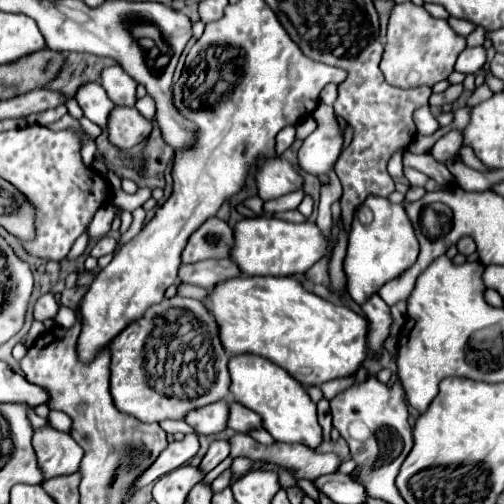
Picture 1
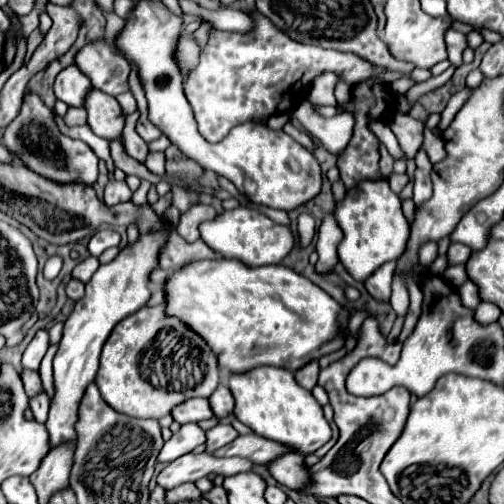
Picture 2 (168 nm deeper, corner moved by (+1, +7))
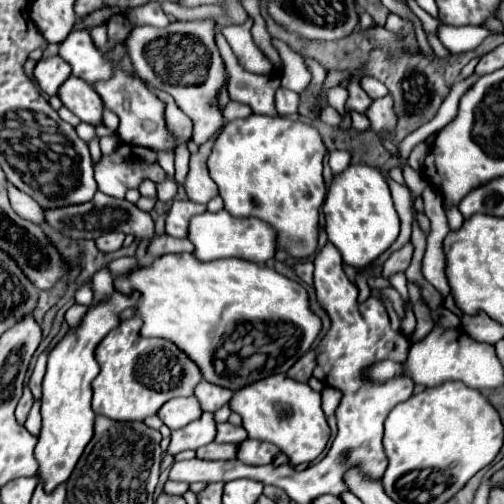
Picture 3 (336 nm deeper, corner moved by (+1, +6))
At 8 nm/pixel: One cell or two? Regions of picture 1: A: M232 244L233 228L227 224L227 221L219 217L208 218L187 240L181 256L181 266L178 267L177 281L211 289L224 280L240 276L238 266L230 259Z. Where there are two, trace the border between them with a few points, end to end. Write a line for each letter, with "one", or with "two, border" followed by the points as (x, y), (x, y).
A: two, border (229, 259), (227, 257), (210, 257), (191, 263), (181, 263)

